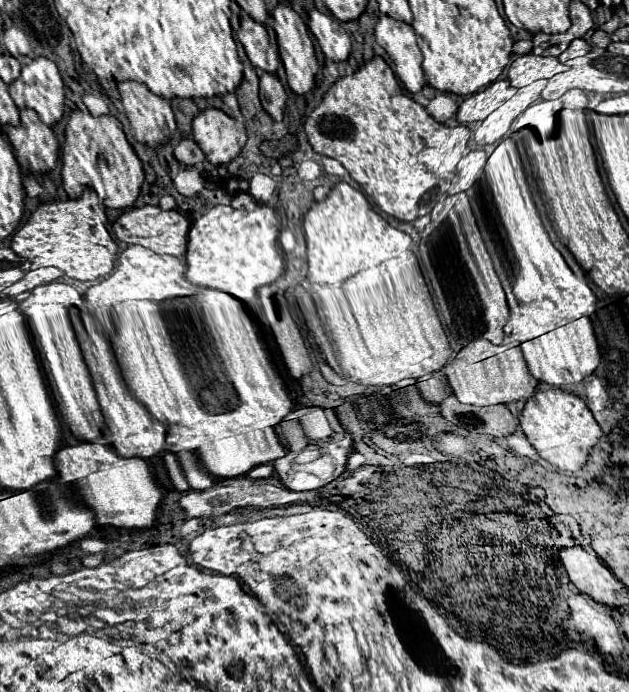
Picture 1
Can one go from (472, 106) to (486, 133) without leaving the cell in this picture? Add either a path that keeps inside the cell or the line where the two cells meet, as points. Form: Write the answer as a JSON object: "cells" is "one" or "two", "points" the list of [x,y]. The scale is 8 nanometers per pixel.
{"cells":"two","points":[[483,121],[495,109],[498,109],[505,103],[507,99],[513,97],[517,91]]}

